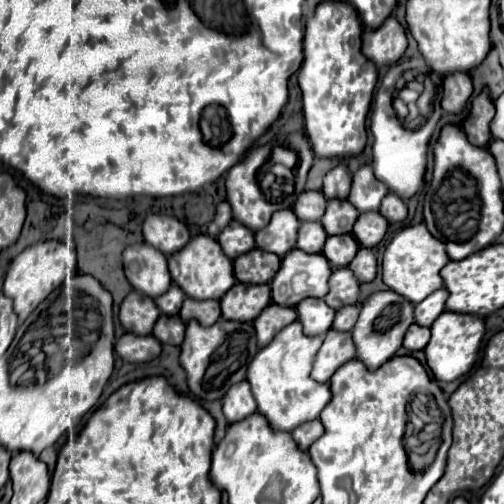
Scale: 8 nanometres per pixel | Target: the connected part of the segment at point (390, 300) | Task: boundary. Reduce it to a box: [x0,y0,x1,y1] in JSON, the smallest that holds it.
[351,289,415,371]

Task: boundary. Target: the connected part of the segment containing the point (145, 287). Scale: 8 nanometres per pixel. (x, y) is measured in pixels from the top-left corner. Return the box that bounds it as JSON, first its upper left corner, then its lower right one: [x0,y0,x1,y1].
[123,243,171,297]

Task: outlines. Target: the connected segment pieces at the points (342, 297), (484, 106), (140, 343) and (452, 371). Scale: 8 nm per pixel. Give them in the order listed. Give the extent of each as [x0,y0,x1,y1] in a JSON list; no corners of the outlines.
[[325,267,359,309],[463,93,495,145],[115,333,161,363],[425,311,485,381]]

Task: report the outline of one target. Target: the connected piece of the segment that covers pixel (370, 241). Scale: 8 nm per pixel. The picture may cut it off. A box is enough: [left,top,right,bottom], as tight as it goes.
[353,211,389,247]

